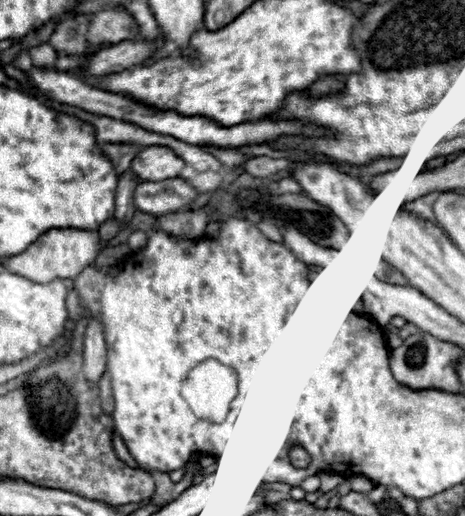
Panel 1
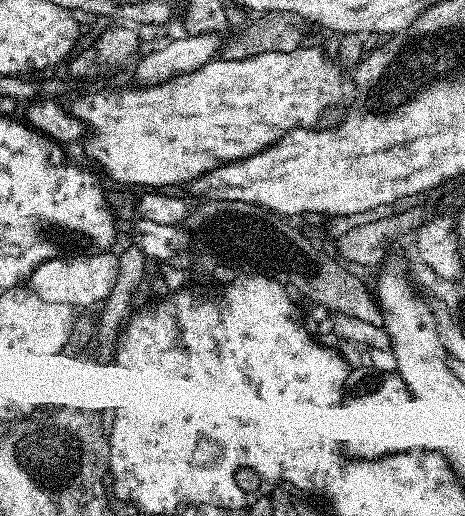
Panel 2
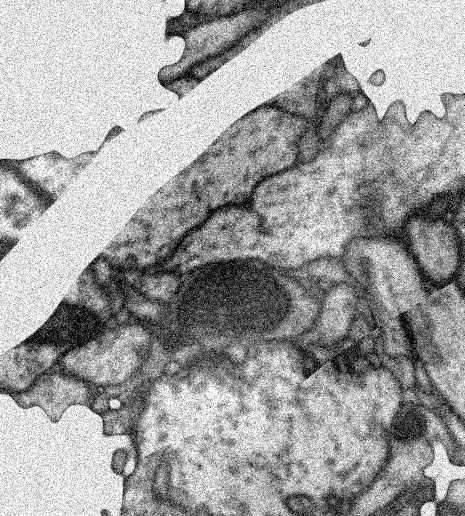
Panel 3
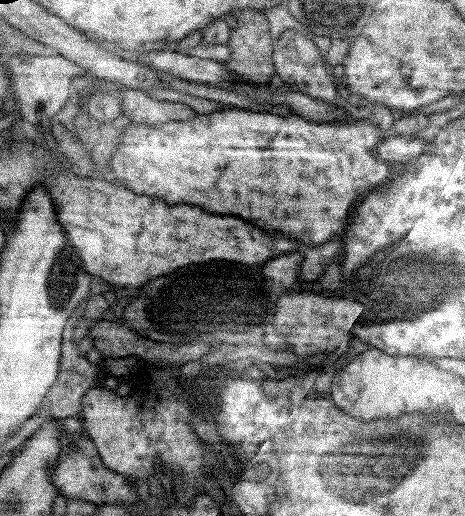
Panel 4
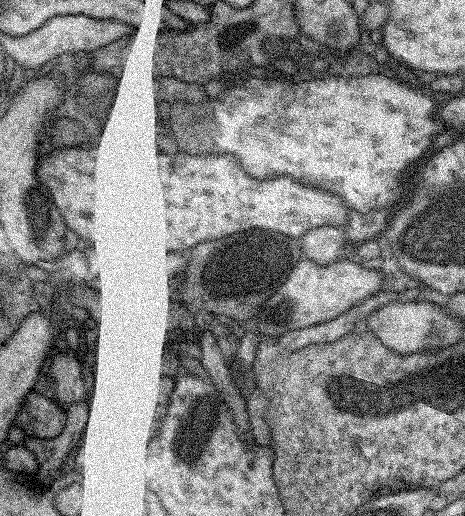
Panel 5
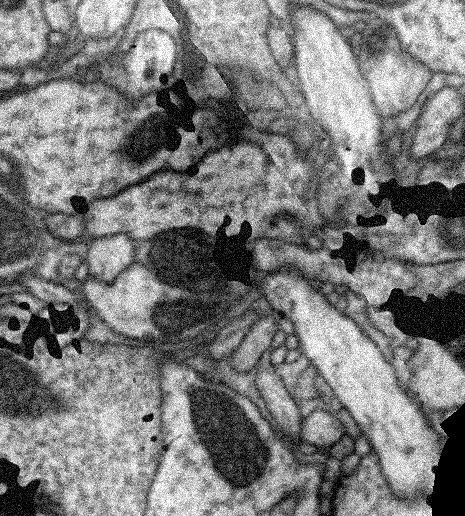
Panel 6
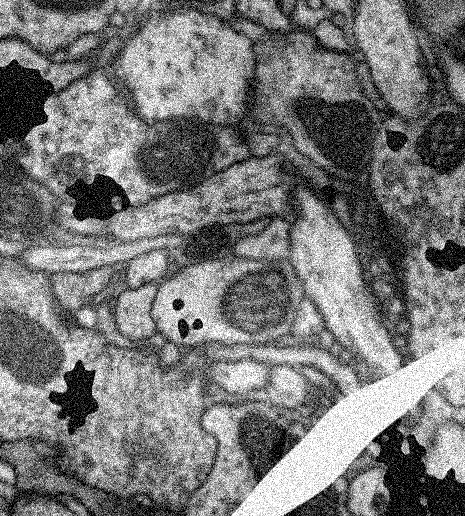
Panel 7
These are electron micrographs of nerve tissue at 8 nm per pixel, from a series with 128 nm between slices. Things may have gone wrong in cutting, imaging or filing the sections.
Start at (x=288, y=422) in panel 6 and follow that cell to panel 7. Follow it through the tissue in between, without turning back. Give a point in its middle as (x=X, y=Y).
(x=288, y=388)

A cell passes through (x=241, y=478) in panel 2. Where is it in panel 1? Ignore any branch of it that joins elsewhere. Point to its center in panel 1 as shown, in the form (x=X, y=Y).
(x=300, y=459)

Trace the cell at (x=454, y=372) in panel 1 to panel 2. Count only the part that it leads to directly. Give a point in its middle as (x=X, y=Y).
(x=372, y=394)

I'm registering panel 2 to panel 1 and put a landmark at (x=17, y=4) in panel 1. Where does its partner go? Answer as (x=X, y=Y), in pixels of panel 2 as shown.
(x=36, y=45)

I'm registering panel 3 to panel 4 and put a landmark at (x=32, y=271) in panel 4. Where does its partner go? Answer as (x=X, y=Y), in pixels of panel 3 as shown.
(x=388, y=249)

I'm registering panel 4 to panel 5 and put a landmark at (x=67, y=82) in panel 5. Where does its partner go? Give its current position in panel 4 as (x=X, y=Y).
(x=87, y=126)

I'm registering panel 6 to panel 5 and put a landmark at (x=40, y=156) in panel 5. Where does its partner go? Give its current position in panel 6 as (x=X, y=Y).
(x=326, y=132)

